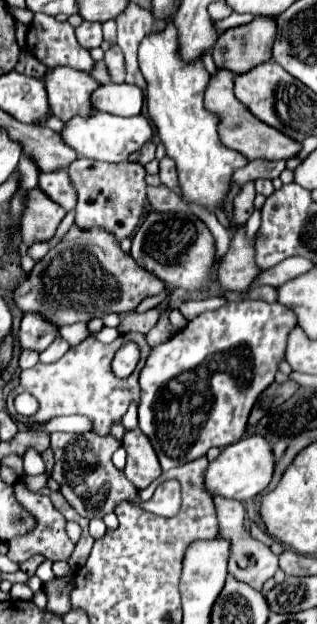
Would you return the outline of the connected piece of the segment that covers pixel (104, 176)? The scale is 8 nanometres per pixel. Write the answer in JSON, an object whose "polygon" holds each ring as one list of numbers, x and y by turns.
{"polygon":[[79,158,67,168,69,180,77,192,75,206,75,224,79,230,101,228,109,230,117,242,123,238,131,238,147,204,147,184,145,184,145,168,137,162,99,162,89,158]]}

